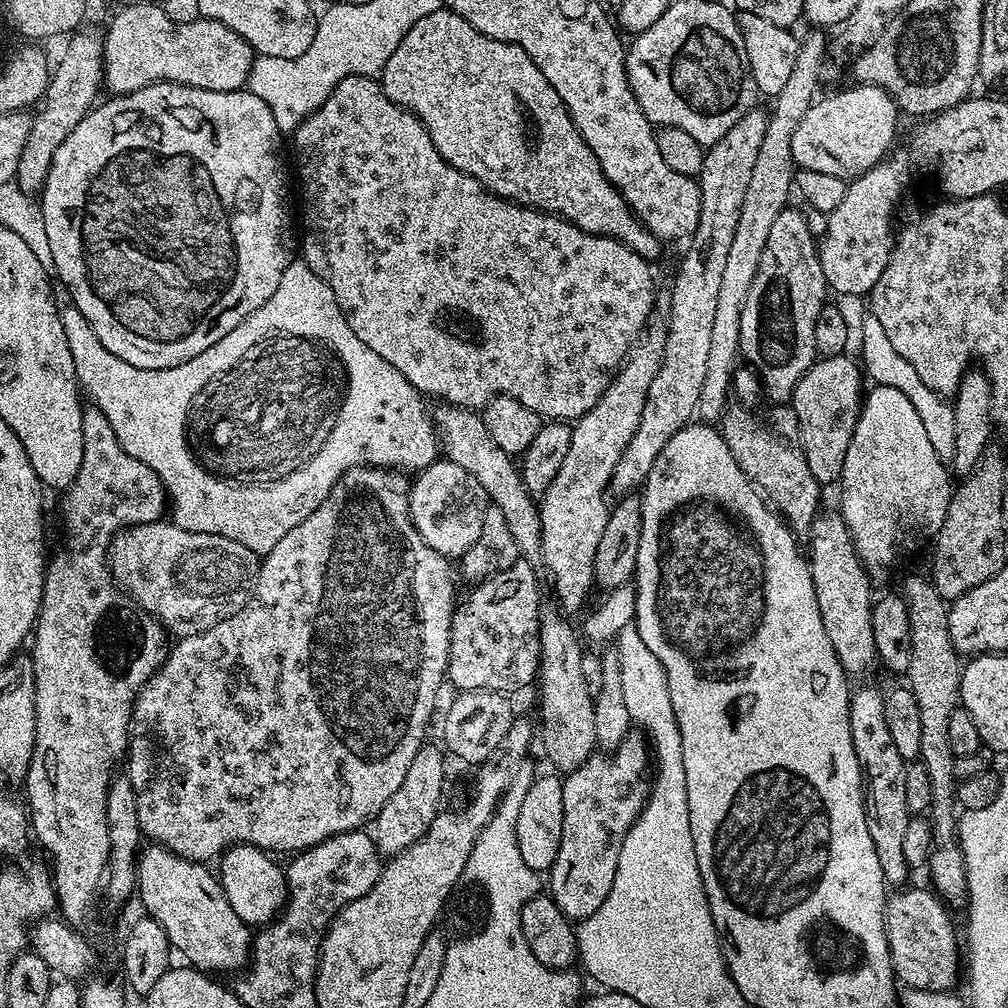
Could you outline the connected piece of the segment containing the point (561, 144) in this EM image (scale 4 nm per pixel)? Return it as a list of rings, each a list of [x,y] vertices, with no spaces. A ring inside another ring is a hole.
[[[441,6],[434,14],[426,14],[426,18],[414,22],[414,26],[410,26],[406,38],[402,38],[402,42],[398,42],[398,50],[394,50],[394,54],[390,54],[384,67],[382,87],[384,93],[394,103],[399,104],[408,112],[413,112],[421,120],[424,129],[430,134],[430,142],[434,142],[438,154],[446,163],[462,170],[462,174],[470,174],[470,178],[474,178],[482,187],[493,192],[495,196],[501,196],[502,199],[510,200],[513,204],[539,208],[541,212],[560,216],[564,220],[569,220],[574,226],[581,228],[583,232],[589,232],[595,236],[609,236],[611,240],[621,240],[626,247],[634,250],[643,260],[655,261],[655,256],[659,254],[660,248],[662,248],[661,240],[641,224],[640,218],[621,198],[620,191],[604,177],[604,171],[598,158],[594,158],[590,146],[586,146],[586,142],[580,137],[580,131],[568,117],[568,111],[562,98],[558,98],[558,90],[554,90],[554,86],[550,86],[550,82],[546,82],[546,74],[542,74],[542,70],[538,70],[538,66],[534,66],[530,54],[526,54],[526,50],[522,50],[522,46],[483,36],[478,30],[474,30],[474,26],[470,26],[470,22],[466,22],[466,18],[462,18],[458,13]]]

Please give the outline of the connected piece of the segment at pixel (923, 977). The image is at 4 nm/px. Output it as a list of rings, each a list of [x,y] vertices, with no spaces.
[[[905,887],[887,897],[884,905],[884,929],[888,931],[888,945],[892,955],[892,968],[896,971],[897,981],[909,989],[930,990],[931,992],[951,993],[956,979],[960,976],[960,962],[962,966],[962,940],[956,937],[956,928],[952,925],[949,909],[935,891],[924,888]]]

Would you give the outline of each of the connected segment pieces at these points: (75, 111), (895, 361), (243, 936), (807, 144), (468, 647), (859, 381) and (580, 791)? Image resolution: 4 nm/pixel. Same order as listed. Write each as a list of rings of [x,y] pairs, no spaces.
[[[77,30],[71,33],[68,45],[64,48],[64,53],[60,56],[60,61],[55,61],[54,67],[51,69],[48,77],[48,88],[44,91],[44,99],[39,105],[38,111],[32,116],[32,125],[30,126],[30,135],[26,138],[26,146],[22,146],[22,155],[18,157],[18,166],[14,179],[23,191],[33,194],[43,193],[44,183],[50,174],[50,166],[54,160],[54,150],[58,150],[58,146],[66,140],[66,134],[70,134],[70,130],[74,130],[74,126],[78,126],[78,122],[82,122],[82,118],[88,112],[92,111],[97,103],[96,95],[102,92],[102,81],[104,79],[104,37],[98,31],[84,32],[85,30]]]
[[[871,314],[862,322],[862,350],[859,354],[862,361],[863,371],[867,379],[876,386],[890,386],[894,390],[902,390],[906,398],[910,398],[910,403],[914,410],[918,410],[918,418],[922,418],[922,427],[926,429],[926,434],[930,438],[930,446],[934,446],[934,454],[945,462],[951,462],[954,458],[954,410],[952,404],[945,397],[938,395],[922,378],[918,378],[918,370],[890,346],[890,338],[886,338],[886,330],[882,330],[882,322],[874,318]]]
[[[155,842],[149,843],[138,856],[136,866],[138,896],[140,892],[140,900],[144,903],[143,911],[160,923],[162,930],[166,930],[169,945],[175,951],[177,948],[188,959],[185,961],[191,967],[209,974],[232,971],[235,973],[249,963],[254,932],[249,925],[242,922],[242,918],[238,918],[238,914],[234,914],[234,909],[230,906],[219,879],[214,875],[213,869],[211,872],[208,868],[211,867],[182,858],[171,852],[170,849],[160,847]]]
[[[857,83],[856,88],[844,88],[833,96],[817,99],[806,110],[806,118],[798,122],[792,139],[792,158],[797,169],[818,170],[822,174],[834,174],[838,178],[851,181],[863,172],[869,172],[875,164],[889,155],[896,136],[896,116],[898,109],[892,95],[873,84]]]
[[[521,558],[514,562],[514,566],[510,566],[506,570],[502,570],[498,574],[494,574],[490,578],[479,581],[475,585],[476,588],[469,594],[468,600],[461,599],[455,605],[452,614],[452,633],[450,634],[450,650],[448,651],[448,674],[446,677],[449,685],[453,684],[456,690],[460,692],[473,692],[479,688],[487,688],[489,692],[503,692],[512,694],[515,688],[524,688],[528,683],[537,679],[540,671],[540,617],[542,615],[542,607],[540,608],[540,580],[536,577],[536,572],[532,569],[533,561],[528,558]]]
[[[826,356],[817,359],[810,370],[798,382],[790,401],[790,409],[796,415],[800,427],[799,451],[804,453],[810,474],[822,485],[835,485],[846,462],[846,450],[854,434],[854,426],[860,417],[862,397],[865,395],[865,377],[862,368],[853,357]]]
[[[629,731],[615,752],[589,756],[588,761],[582,766],[578,766],[563,777],[563,783],[562,840],[558,856],[550,869],[552,876],[550,895],[564,916],[573,922],[579,922],[585,916],[594,914],[598,906],[606,902],[606,894],[610,894],[610,886],[618,866],[618,854],[622,854],[622,842],[626,842],[626,834],[635,826],[650,791],[649,745],[639,731]]]

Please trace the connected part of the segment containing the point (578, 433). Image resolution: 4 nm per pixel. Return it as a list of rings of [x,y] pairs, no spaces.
[[[649,323],[639,341],[633,344],[628,358],[616,371],[608,388],[598,398],[598,402],[586,415],[575,421],[570,438],[570,450],[566,450],[566,458],[562,461],[562,470],[554,474],[554,482],[544,491],[539,501],[540,510],[540,556],[544,560],[544,568],[552,579],[552,588],[556,591],[556,600],[565,613],[576,612],[584,604],[588,591],[594,588],[594,560],[598,542],[601,541],[602,530],[606,527],[609,505],[604,505],[604,491],[609,491],[612,475],[618,466],[618,458],[626,450],[630,438],[634,438],[634,430],[642,418],[642,406],[646,406],[646,394],[650,394],[650,382],[654,382],[654,374],[658,374],[658,366],[662,362],[662,354],[666,346],[666,328],[663,323]]]

